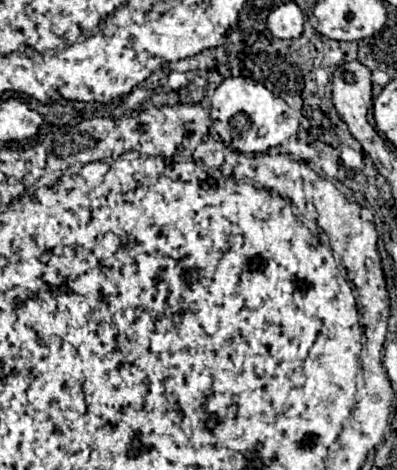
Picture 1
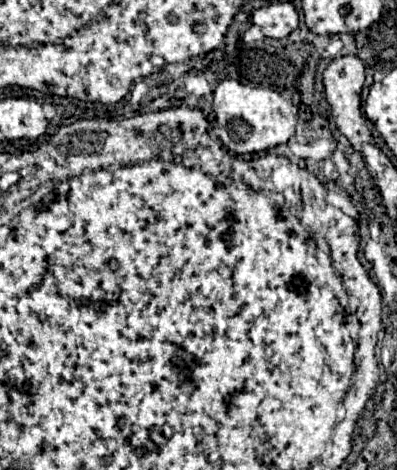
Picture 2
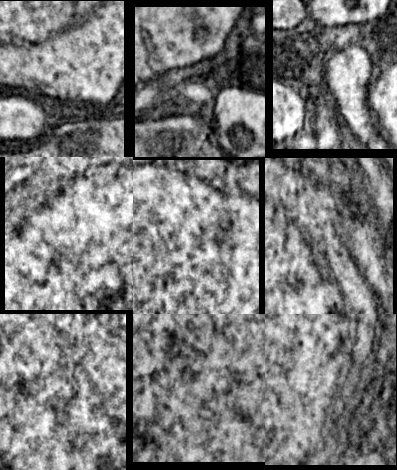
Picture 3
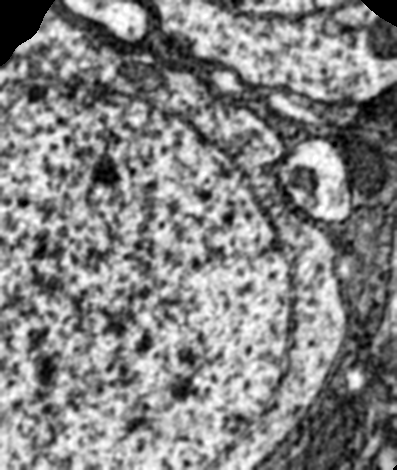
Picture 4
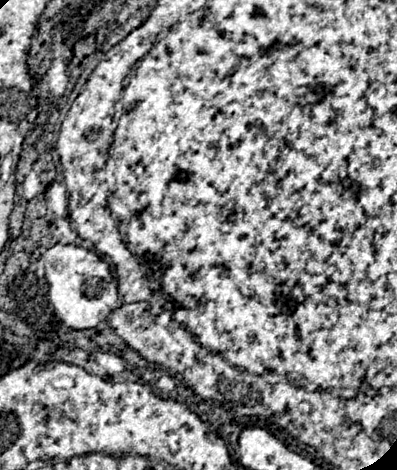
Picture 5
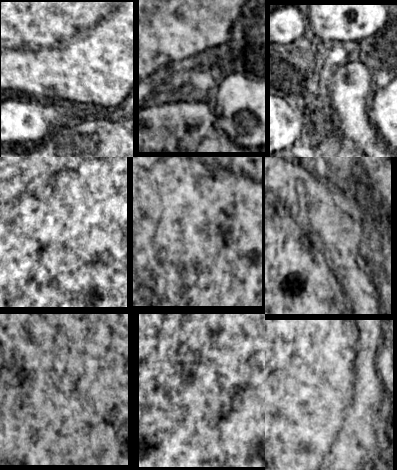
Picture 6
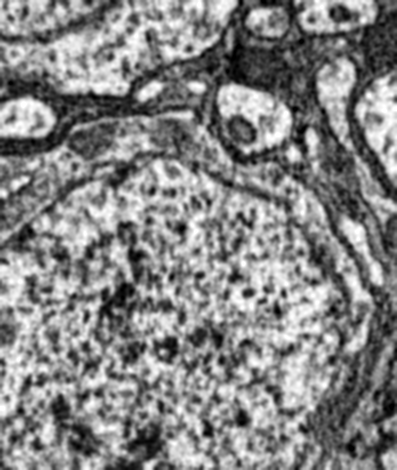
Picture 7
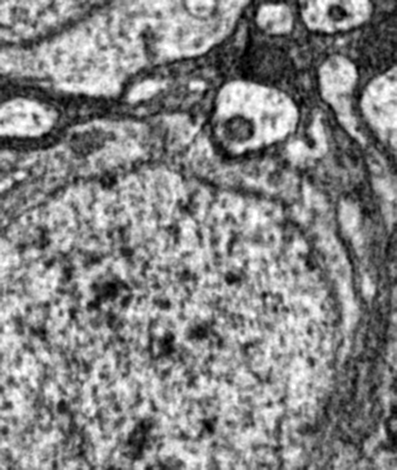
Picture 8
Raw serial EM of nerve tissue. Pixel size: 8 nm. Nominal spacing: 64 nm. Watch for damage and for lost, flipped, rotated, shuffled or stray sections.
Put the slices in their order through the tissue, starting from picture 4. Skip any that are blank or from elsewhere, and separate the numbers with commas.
4, 5, 1, 6, 2, 3, 7, 8

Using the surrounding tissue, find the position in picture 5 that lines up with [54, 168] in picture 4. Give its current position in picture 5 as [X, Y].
[340, 307]

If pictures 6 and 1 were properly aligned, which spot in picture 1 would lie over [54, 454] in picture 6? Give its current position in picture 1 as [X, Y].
[58, 458]

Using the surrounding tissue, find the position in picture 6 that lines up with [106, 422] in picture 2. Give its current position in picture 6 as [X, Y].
[98, 415]

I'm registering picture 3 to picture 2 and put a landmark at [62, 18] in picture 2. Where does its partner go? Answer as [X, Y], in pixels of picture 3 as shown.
[53, 19]

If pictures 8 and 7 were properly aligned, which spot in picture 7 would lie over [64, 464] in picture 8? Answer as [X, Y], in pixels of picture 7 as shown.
[58, 457]

